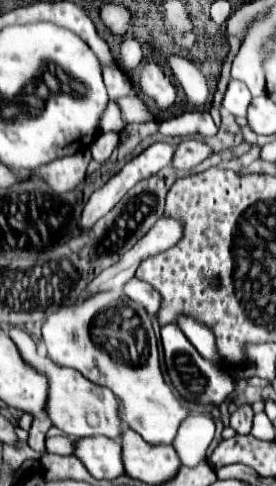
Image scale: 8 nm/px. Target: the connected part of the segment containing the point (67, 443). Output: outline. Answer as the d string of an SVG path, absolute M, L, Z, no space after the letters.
M64 436L46 438L46 450L50 454L72 454L74 452L74 438L64 438Z

